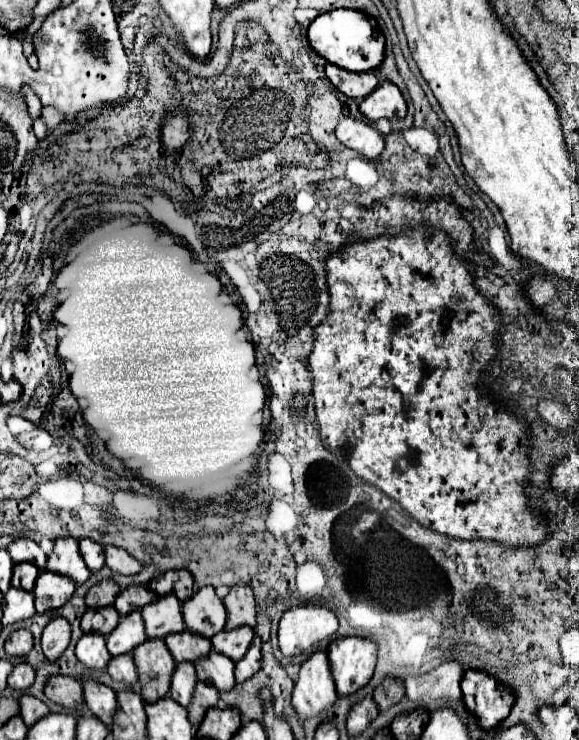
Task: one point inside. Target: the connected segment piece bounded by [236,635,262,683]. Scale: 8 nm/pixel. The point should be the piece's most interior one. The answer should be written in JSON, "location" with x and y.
{"location":[249,664]}

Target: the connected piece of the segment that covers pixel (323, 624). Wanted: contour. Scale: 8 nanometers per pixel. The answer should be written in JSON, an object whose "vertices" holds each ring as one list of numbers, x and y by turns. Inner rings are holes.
{"vertices":[[326,605,290,607,282,613,278,623,278,639,284,655,292,657,312,649,314,643,336,633,338,619]]}

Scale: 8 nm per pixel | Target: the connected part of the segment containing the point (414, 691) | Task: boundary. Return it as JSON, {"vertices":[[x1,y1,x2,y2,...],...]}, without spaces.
{"vertices":[[460,659,444,661,436,669,418,675,418,677,408,677,406,679,406,695,398,703,396,713,400,715,402,711,414,711,424,707,424,699,428,701,428,709,438,709,442,705,448,705,456,709,460,715,466,709,460,693,460,681,462,681,464,669]]}

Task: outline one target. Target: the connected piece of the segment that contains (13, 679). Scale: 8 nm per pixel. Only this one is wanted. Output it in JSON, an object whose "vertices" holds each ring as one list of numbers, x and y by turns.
{"vertices":[[20,663,8,675,8,685,18,691,26,691,34,683,34,669,28,663]]}

